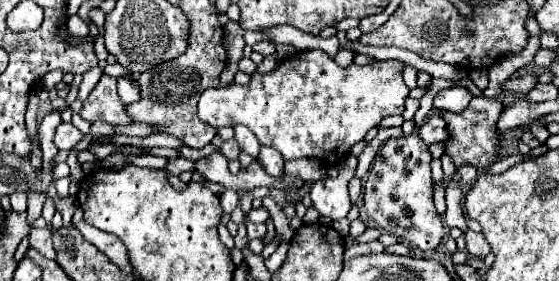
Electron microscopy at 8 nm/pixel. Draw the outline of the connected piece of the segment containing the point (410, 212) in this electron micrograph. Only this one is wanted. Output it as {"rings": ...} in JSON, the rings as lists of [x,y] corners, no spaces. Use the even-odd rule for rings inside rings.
{"rings":[[[417,133],[403,135],[399,139],[389,139],[375,155],[363,189],[363,203],[367,215],[383,231],[405,239],[405,243],[415,245],[421,251],[435,249],[447,233],[441,217],[433,207],[431,159],[433,157],[429,145]]]}

